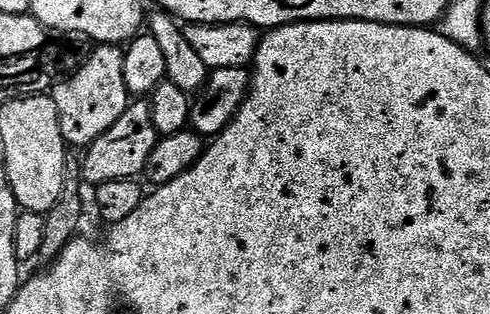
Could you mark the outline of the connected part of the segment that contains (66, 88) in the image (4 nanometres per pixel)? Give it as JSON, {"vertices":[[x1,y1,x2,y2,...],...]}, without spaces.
{"vertices":[[96,45,93,46,92,55,72,75,61,78,50,97,58,109,58,125,62,125,62,137,65,144,72,149,86,149,122,113,126,113,130,96,126,85,126,69,124,68,125,48,120,45]]}

